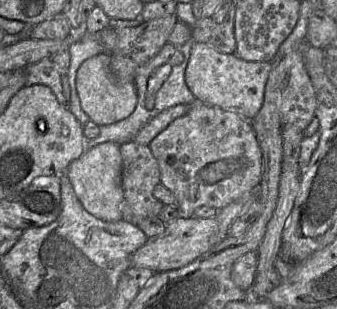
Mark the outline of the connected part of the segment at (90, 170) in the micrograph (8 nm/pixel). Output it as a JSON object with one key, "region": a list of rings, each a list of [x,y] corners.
{"region":[[[104,142],[89,148],[81,157],[69,164],[66,174],[76,196],[90,214],[109,222],[122,220],[121,204],[124,192],[120,144]]]}

